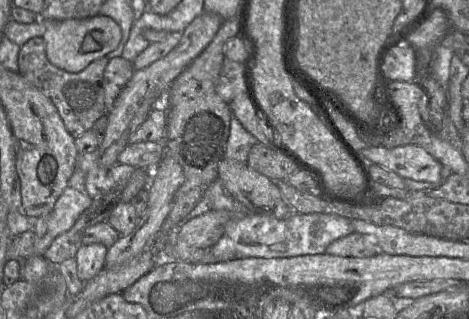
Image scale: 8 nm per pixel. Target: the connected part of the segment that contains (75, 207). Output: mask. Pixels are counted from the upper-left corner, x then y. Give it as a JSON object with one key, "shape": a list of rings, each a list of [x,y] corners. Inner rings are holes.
{"shape":[[[75,168],[52,210],[34,221],[33,254],[44,256],[53,240],[72,228],[80,215],[91,205],[92,200],[85,188],[84,173]]]}

